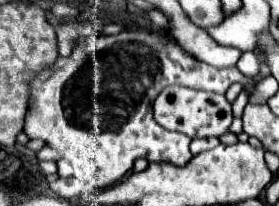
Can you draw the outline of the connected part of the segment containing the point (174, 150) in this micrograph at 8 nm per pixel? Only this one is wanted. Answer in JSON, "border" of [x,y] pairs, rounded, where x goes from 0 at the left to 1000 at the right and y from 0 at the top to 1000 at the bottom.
{"border":[[[455,141],[419,170],[341,160],[326,180],[276,189],[262,257],[247,277],[211,277],[176,335],[125,364],[111,393],[104,539],[90,568],[90,646],[104,675],[154,675],[168,704],[204,723],[226,772],[240,772],[276,830],[297,830],[348,908],[391,908],[441,869],[448,840],[477,820],[491,772],[527,772],[534,791],[620,791],[663,801],[692,752],[677,733],[685,675],[656,646],[599,636],[548,578],[548,490],[599,413],[656,413],[685,432],[728,432],[806,461],[835,413],[864,403],[885,471],[914,442],[914,393],[871,364],[849,325],[778,335],[692,267],[670,267],[620,189],[584,160],[527,141]]]}

